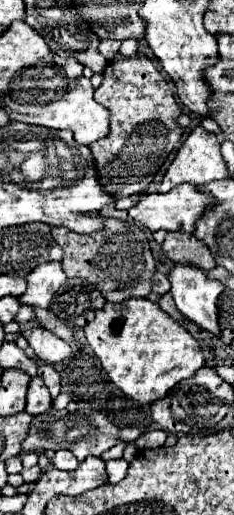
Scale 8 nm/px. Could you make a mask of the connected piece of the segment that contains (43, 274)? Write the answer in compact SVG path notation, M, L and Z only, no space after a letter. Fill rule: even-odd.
M41 263L41 267L35 267L27 275L27 291L19 297L21 303L33 305L33 307L49 307L53 295L61 285L65 285L67 275L61 267L61 263Z

